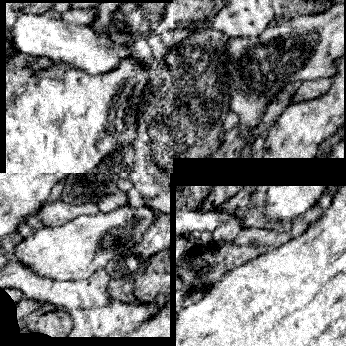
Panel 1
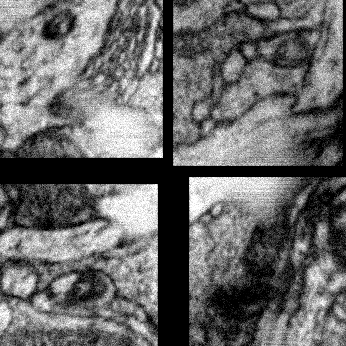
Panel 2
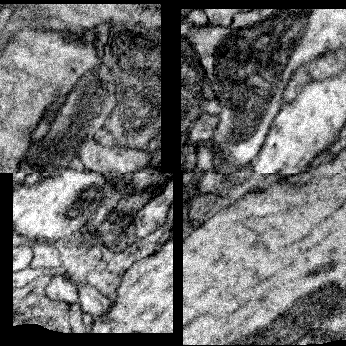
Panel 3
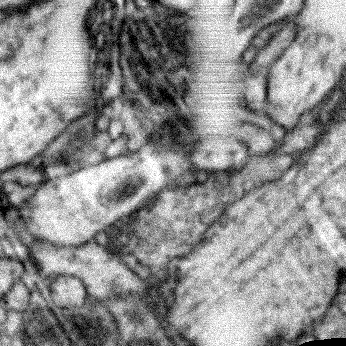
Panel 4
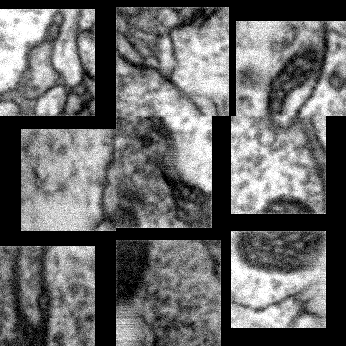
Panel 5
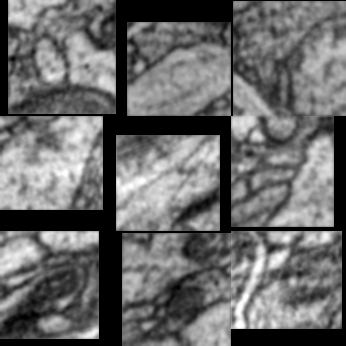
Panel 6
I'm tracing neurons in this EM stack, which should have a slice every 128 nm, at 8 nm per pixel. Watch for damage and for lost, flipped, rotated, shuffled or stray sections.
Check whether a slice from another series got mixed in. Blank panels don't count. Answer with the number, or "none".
5

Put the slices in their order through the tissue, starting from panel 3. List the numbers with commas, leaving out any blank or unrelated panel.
3, 1, 4, 6, 2

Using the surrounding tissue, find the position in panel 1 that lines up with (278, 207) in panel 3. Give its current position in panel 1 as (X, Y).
(278, 275)

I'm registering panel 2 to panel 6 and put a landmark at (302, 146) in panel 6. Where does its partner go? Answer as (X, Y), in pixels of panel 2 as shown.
(323, 32)

